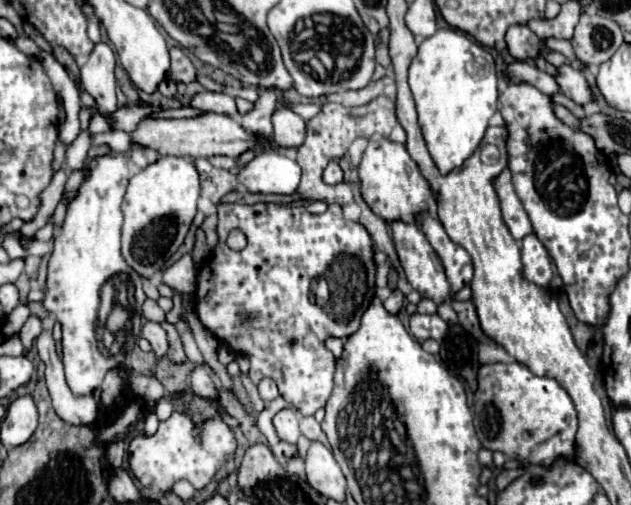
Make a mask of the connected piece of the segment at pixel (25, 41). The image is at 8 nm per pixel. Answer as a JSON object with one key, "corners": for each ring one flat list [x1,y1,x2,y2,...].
{"corners":[[18,37,18,39,16,39,16,47,18,47,22,53,26,53,28,57,38,57,38,53,40,53,40,47,34,45,30,37]]}

